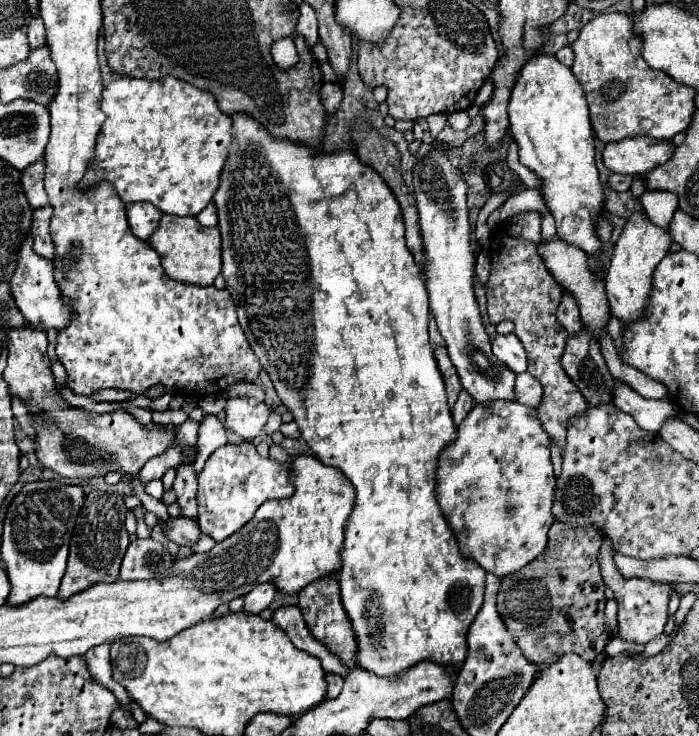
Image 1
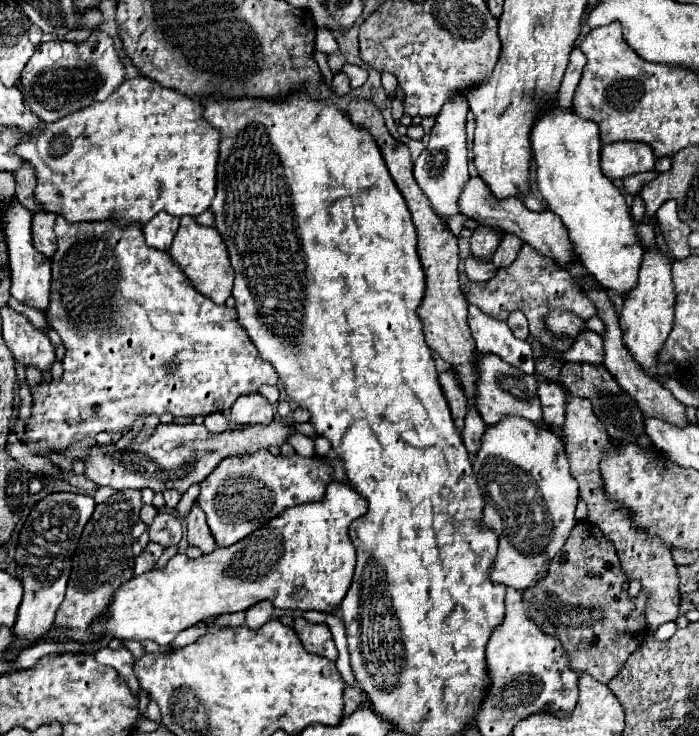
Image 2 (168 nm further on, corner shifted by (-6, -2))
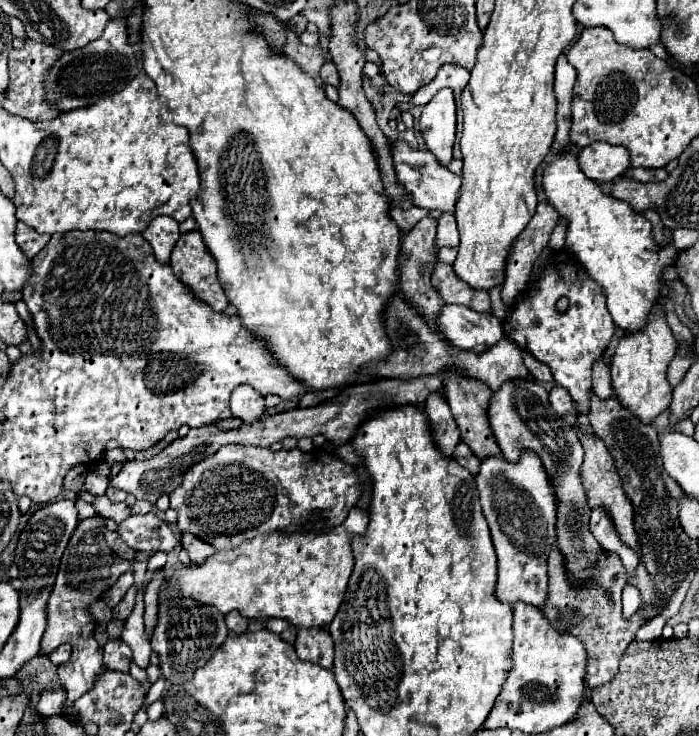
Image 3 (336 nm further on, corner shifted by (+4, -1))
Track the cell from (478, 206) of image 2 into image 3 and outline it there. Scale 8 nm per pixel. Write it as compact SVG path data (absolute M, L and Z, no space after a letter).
M392 143L392 155L394 155L394 163L396 163L394 169L398 175L398 181L404 183L408 193L412 193L416 207L424 207L424 209L440 211L440 213L454 213L458 191L462 187L460 175L442 167L434 155L428 155L428 151L412 149L406 143Z

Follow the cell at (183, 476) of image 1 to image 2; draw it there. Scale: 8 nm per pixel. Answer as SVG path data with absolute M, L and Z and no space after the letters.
M198 504L192 506L192 512L186 516L186 524L188 524L188 530L186 530L188 544L200 548L204 554L210 554L216 548L216 540L212 538L210 528L206 524L206 516L198 508Z

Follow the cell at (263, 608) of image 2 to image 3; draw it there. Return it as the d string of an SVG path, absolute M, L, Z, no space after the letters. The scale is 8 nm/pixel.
M230 611L226 615L226 625L232 633L244 633L248 627L248 619L244 619L244 615L240 615L238 611Z

